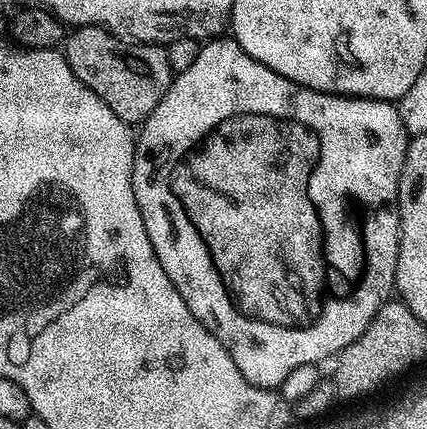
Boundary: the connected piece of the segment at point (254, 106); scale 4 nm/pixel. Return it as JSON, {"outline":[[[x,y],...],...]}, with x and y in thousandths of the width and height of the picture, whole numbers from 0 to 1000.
{"outline":[[[518,82],[480,93],[464,119],[464,138],[454,138],[436,166],[405,177],[389,221],[379,221],[370,245],[326,294],[314,326],[309,443],[342,548],[351,552],[351,576],[361,576],[379,632],[389,632],[417,688],[426,688],[454,744],[529,809],[539,837],[548,837],[557,865],[567,865],[588,897],[644,909],[689,855],[756,846],[766,832],[785,834],[857,772],[881,727],[920,690],[937,573],[937,494],[927,490],[927,457],[937,392],[960,326],[937,256],[920,238],[871,235],[864,226],[796,226],[787,217],[719,207],[604,147],[541,84]]]}

